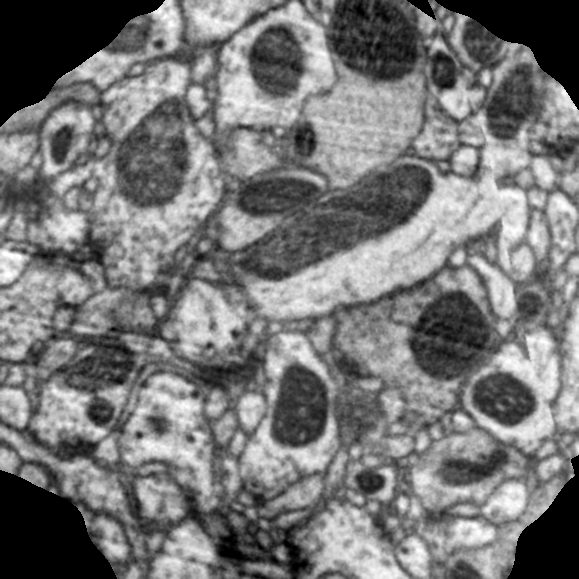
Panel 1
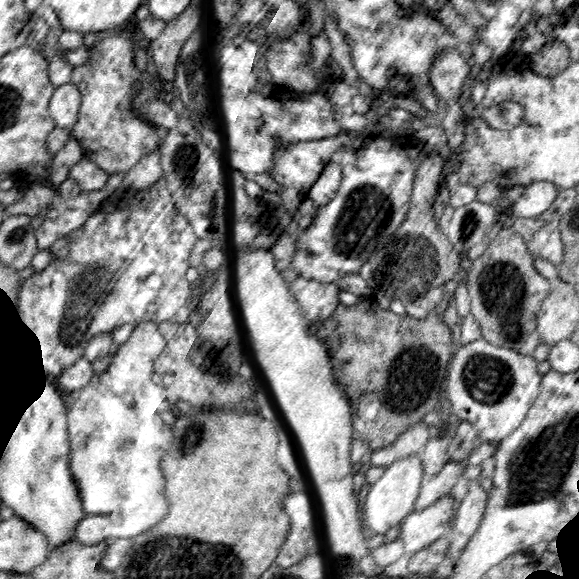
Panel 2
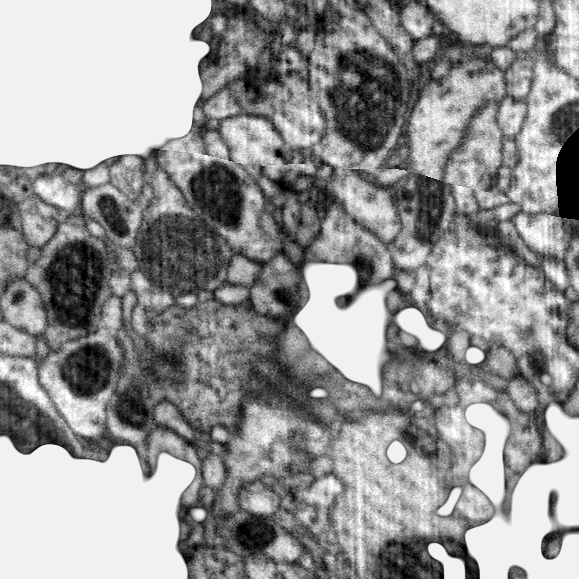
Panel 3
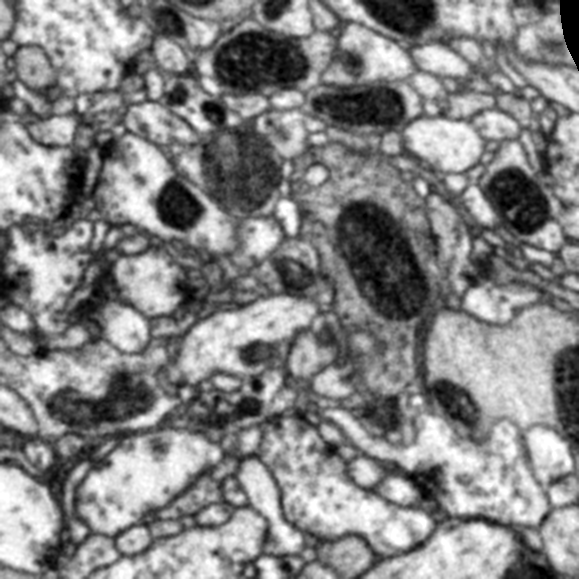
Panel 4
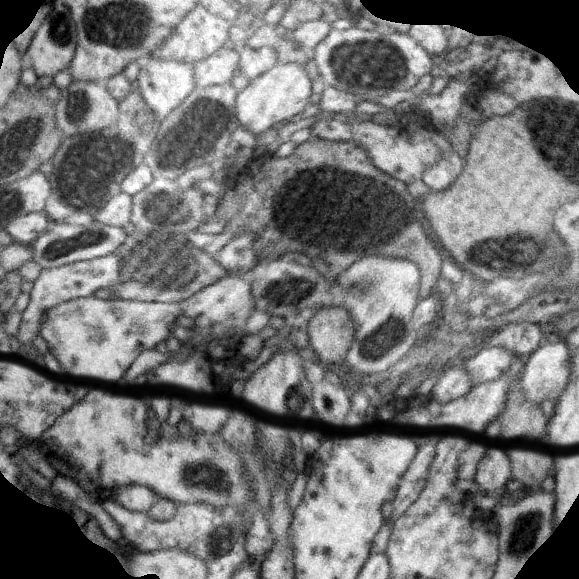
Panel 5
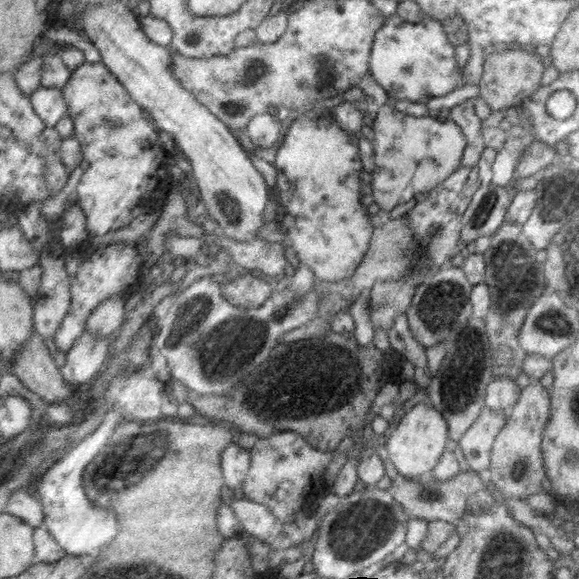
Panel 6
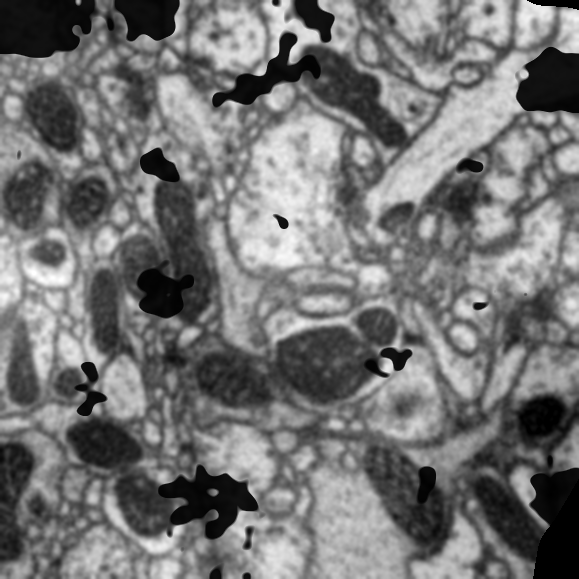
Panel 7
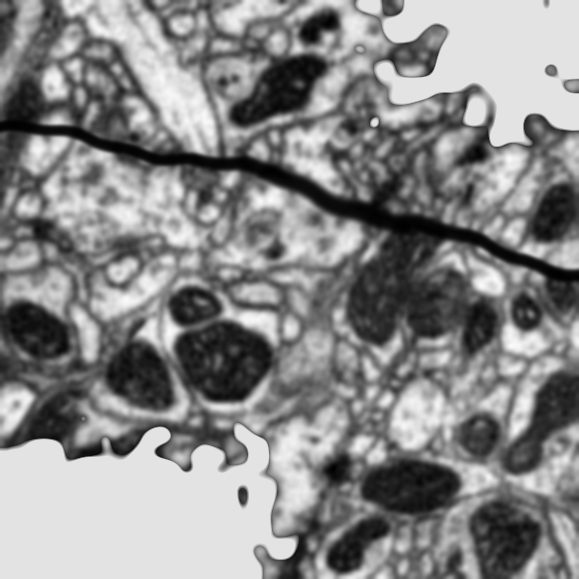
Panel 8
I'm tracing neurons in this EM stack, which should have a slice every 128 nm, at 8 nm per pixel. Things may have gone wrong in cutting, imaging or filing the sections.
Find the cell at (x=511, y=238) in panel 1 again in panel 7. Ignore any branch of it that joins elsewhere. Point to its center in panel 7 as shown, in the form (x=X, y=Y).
(x=124, y=390)

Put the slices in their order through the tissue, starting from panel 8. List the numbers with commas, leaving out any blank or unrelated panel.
8, 7, 6, 5, 4, 3, 2, 1

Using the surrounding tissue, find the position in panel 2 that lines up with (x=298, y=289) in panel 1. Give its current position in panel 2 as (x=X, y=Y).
(x=267, y=314)

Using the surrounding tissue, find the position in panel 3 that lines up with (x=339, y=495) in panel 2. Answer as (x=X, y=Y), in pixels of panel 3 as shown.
(x=228, y=470)

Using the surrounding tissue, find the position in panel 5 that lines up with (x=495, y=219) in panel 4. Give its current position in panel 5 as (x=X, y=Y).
(x=374, y=97)

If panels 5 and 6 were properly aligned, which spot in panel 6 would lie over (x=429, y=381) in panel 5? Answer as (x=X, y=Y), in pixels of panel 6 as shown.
(x=122, y=328)

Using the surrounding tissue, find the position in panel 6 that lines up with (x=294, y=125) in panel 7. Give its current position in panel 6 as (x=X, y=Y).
(x=330, y=130)

